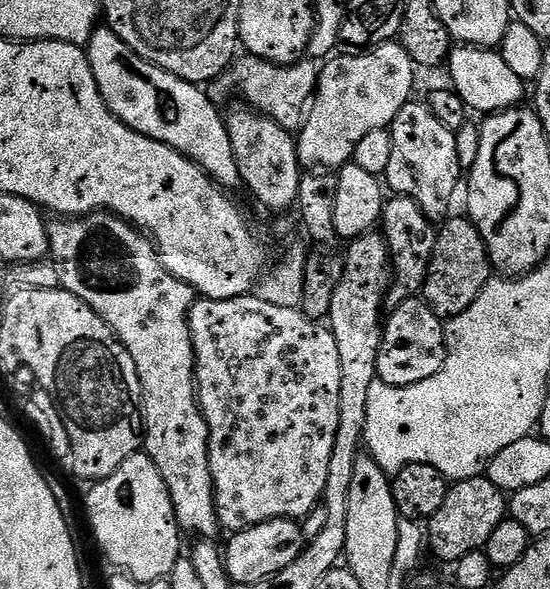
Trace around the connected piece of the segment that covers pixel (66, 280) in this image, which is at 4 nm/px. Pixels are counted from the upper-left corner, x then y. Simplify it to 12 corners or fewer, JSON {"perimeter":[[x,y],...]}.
{"perimeter":[[117,214],[46,227],[142,385],[179,531],[217,539],[196,291]]}

